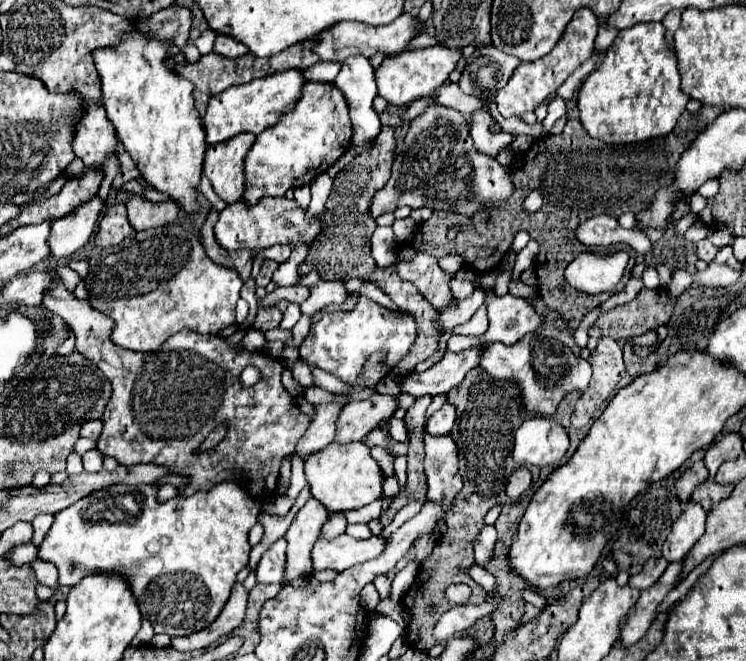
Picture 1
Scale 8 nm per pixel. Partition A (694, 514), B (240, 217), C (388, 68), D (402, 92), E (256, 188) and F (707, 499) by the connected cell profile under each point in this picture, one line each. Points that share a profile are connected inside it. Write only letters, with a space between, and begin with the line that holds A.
A
B
C D
E
F

